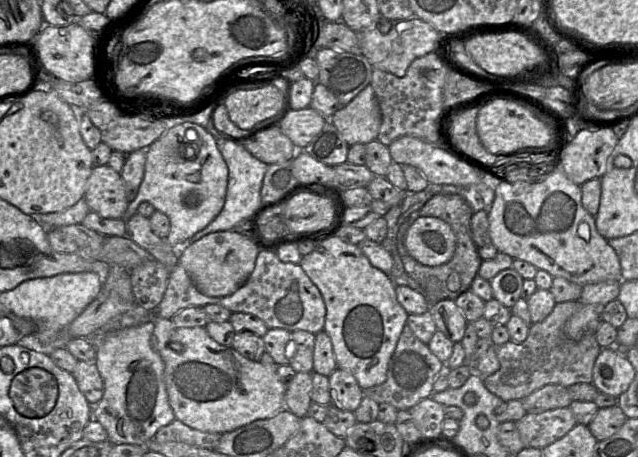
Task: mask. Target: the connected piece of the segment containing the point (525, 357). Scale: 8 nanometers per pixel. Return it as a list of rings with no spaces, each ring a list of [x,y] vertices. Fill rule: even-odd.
[[[580,300],[556,303],[543,321],[530,325],[529,334],[523,342],[509,340],[496,346],[500,367],[495,373],[483,377],[484,386],[505,402],[521,400],[548,384],[567,388],[576,383],[592,383],[593,366],[602,349],[595,335],[586,335],[575,341],[564,332],[566,321],[578,309],[579,303]]]

